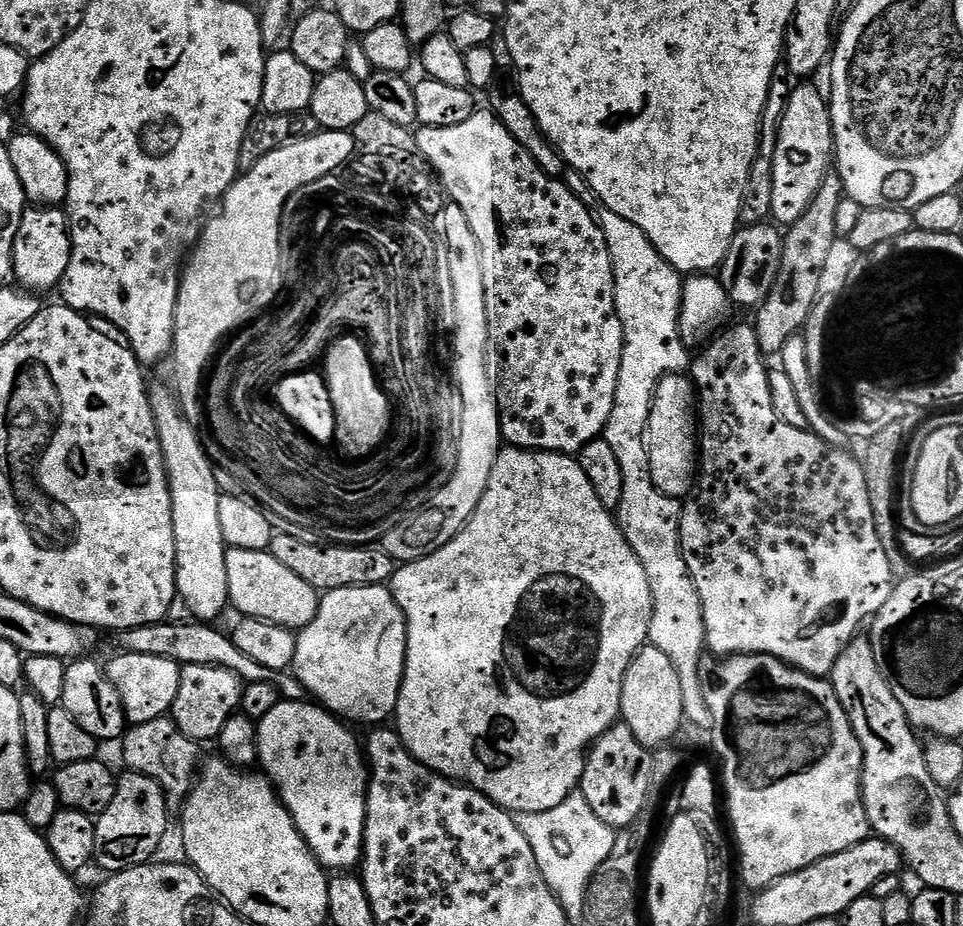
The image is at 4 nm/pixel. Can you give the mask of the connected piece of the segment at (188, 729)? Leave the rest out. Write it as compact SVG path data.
M183 665L178 682L178 698L174 698L170 719L193 742L215 741L222 726L226 726L231 716L237 715L244 686L238 674L220 665Z

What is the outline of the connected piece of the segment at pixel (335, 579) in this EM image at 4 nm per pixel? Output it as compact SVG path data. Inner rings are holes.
M277 531L273 535L270 551L274 558L278 558L278 562L282 562L282 566L287 566L293 574L298 574L302 582L310 582L310 586L321 594L339 588L387 585L398 567L397 561L392 560L390 554L386 554L380 546L351 548L348 544L332 544L327 548L324 544L291 536L288 532Z

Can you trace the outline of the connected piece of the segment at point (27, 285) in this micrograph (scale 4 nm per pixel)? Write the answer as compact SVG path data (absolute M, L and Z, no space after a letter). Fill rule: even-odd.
M29 207L25 211L22 222L18 226L18 234L14 238L14 254L12 255L12 276L19 287L37 294L45 294L57 287L66 274L66 266L70 266L70 250L72 239L68 229L68 213L63 207Z

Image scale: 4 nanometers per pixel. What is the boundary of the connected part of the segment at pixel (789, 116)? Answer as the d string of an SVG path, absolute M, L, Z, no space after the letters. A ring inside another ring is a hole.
M800 82L793 87L786 102L786 114L778 130L778 146L774 150L774 191L770 206L771 219L780 226L791 226L806 214L806 206L814 202L818 186L822 186L834 164L832 109L829 101L812 85Z

